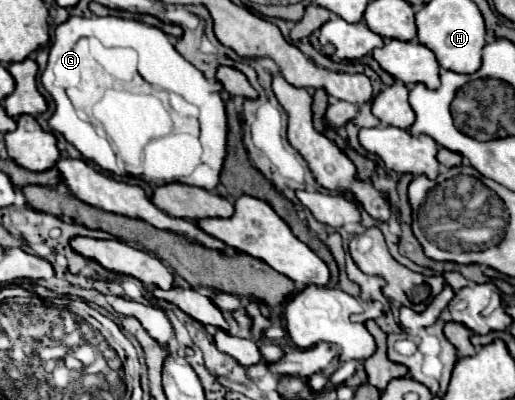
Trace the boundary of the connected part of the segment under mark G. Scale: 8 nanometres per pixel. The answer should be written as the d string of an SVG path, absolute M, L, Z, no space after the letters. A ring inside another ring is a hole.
M70 16L56 28L56 36L50 46L47 67L40 78L44 88L56 98L56 112L48 124L54 132L60 132L86 160L112 172L112 160L116 156L118 176L140 176L140 150L144 150L150 140L162 138L166 132L188 136L190 140L199 140L200 135L204 150L200 158L202 162L190 176L182 178L182 182L204 190L214 190L218 186L226 156L228 130L224 100L220 98L222 84L206 80L198 68L174 50L168 36L160 28L116 16ZM174 94L184 96L200 108L200 124L199 109L181 97L175 99Z

